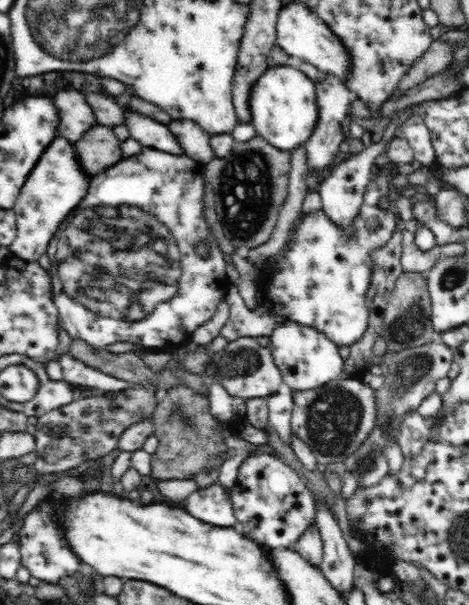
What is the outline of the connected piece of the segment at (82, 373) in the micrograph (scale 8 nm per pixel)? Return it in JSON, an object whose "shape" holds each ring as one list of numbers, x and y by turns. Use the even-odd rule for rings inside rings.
{"shape":[[69,352,56,358,61,365,63,380,76,387,97,388,105,392,118,392,132,387,132,382,116,379,111,375,102,373,77,359]]}

